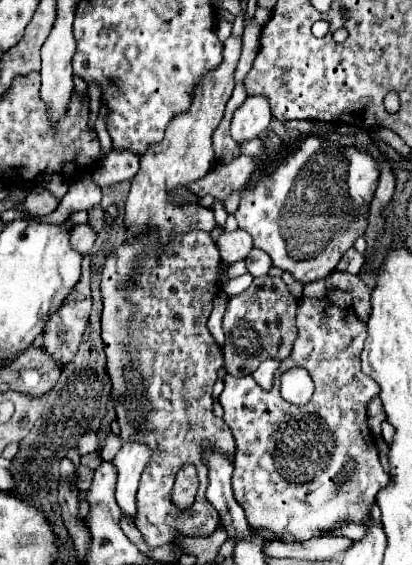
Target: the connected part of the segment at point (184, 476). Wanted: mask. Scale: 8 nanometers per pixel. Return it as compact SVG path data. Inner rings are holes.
M184 464L176 474L176 482L172 490L174 506L180 510L190 508L190 504L194 504L196 492L198 492L198 472L194 464Z

